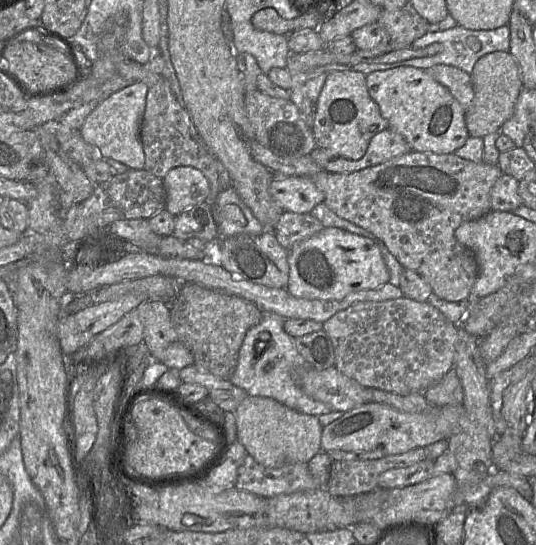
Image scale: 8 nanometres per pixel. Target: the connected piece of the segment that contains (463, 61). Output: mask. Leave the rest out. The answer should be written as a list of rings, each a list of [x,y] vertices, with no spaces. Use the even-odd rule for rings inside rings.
[[[457,24],[453,28],[444,31],[426,32],[420,38],[415,39],[410,46],[412,46],[413,48],[423,48],[435,42],[441,43],[443,48],[439,53],[432,56],[420,57],[420,58],[415,57],[404,61],[398,61],[386,64],[358,63],[355,66],[352,66],[352,68],[355,69],[355,71],[362,72],[364,75],[368,75],[373,71],[391,69],[401,66],[414,66],[416,68],[421,68],[426,70],[434,65],[444,64],[460,68],[461,70],[471,75],[474,64],[483,55],[486,55],[494,51],[509,51],[510,29],[508,25],[503,25],[492,30],[472,30],[464,28],[459,24]]]

